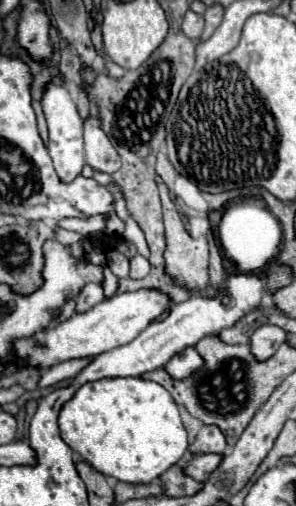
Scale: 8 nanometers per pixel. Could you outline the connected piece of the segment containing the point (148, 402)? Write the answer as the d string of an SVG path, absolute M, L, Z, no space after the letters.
M120 377L82 385L60 411L62 439L102 475L148 485L176 465L188 451L188 435L172 395L158 383Z

